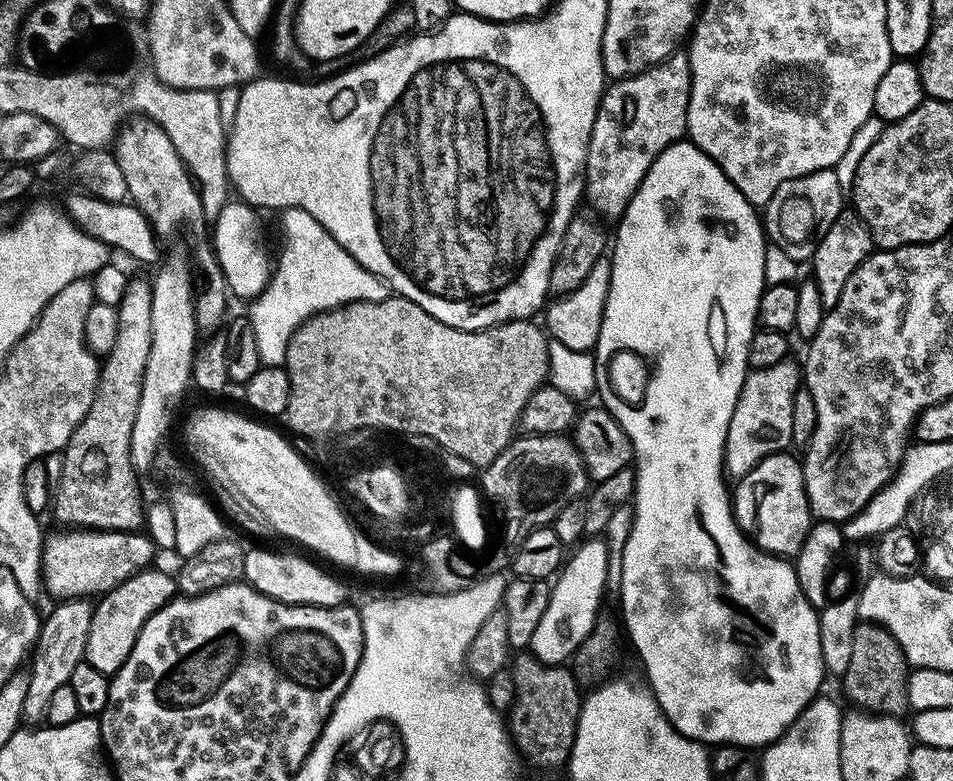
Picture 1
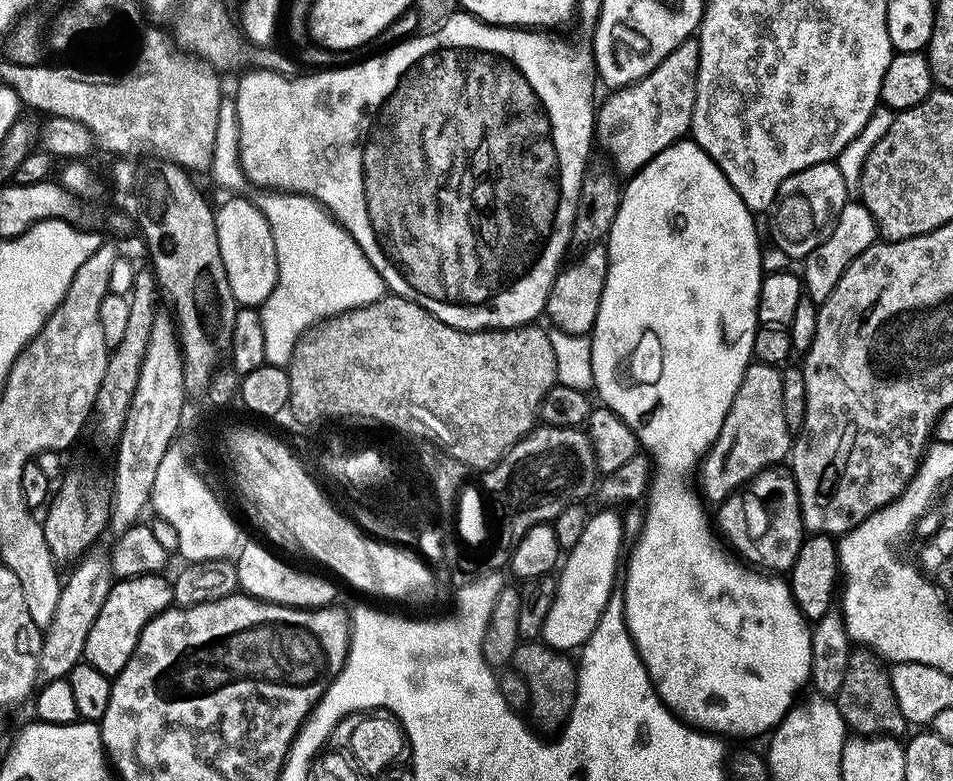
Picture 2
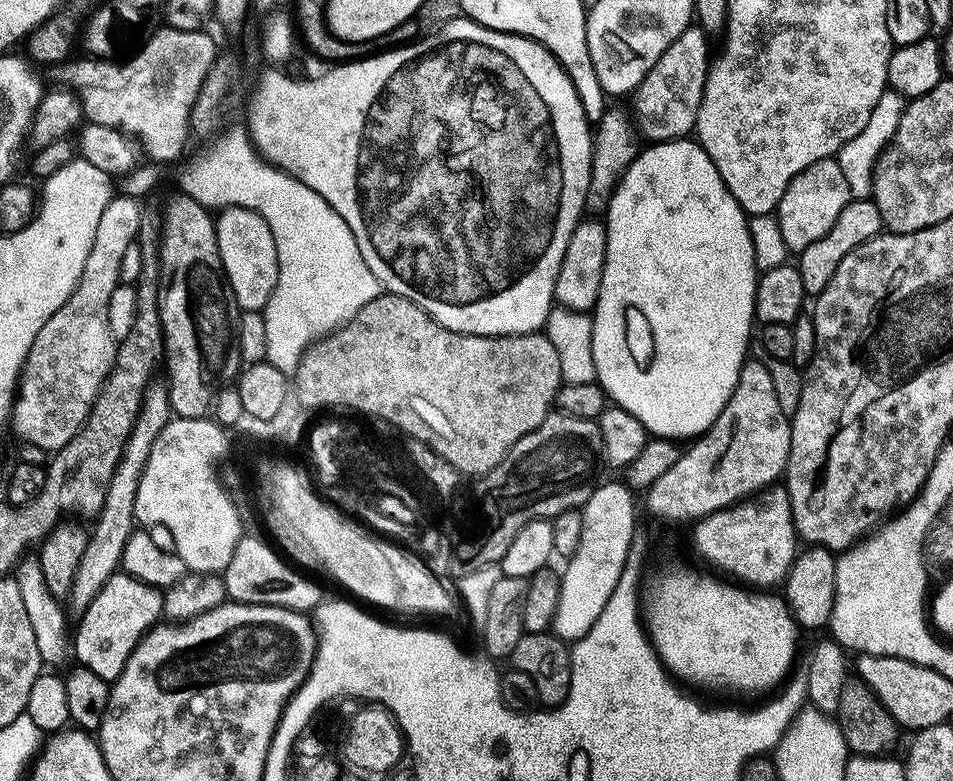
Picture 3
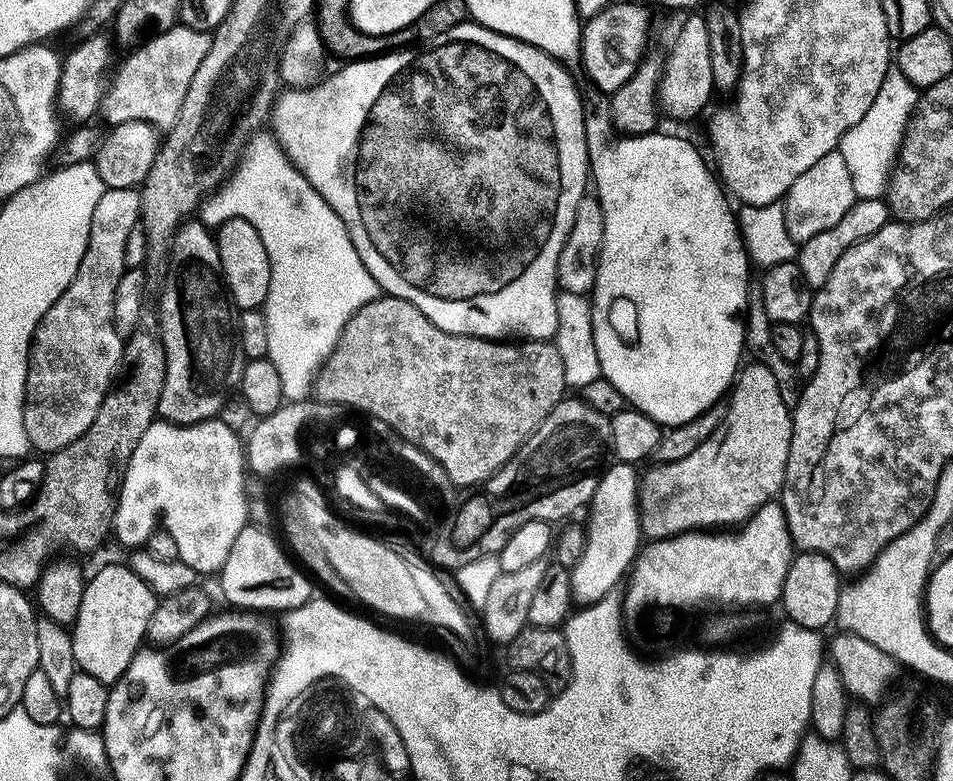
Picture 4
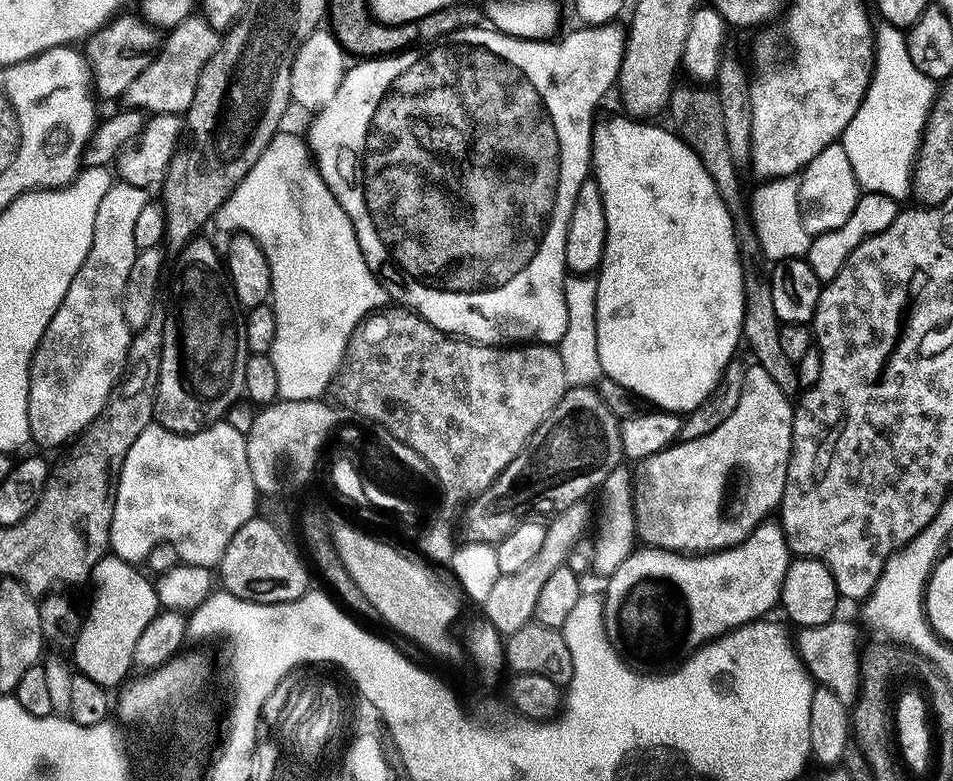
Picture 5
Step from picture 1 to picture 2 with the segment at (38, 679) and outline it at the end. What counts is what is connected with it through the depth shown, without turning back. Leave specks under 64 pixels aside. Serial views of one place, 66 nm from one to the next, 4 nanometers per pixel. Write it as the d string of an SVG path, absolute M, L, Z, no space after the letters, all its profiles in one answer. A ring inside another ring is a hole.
M89 555L75 565L72 577L67 577L60 590L58 614L54 622L45 631L42 654L39 658L39 681L48 683L67 679L74 666L84 660L86 641L98 622L98 614L102 614L102 606L106 606L106 598L110 598L110 590L114 583L112 565L109 557Z

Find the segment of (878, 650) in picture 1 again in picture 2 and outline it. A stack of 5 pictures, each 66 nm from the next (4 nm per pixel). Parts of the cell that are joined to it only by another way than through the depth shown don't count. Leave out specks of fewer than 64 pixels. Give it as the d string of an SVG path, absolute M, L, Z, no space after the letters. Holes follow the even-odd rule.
M870 650L853 653L846 672L845 685L842 686L834 703L851 733L859 736L888 735L900 740L904 738L907 730L910 730L910 725L902 714L901 706L898 705L891 673L884 667L886 666L883 659Z

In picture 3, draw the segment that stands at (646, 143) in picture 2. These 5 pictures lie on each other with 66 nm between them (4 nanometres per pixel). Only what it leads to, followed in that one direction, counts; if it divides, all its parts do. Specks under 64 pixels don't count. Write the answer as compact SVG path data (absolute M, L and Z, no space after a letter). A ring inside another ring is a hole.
M693 26L662 54L658 66L650 70L650 74L634 93L636 112L634 120L648 142L667 142L691 137L696 130L698 114L702 110L702 100L706 94L708 71L712 69L714 51L710 45L710 37L699 26Z

